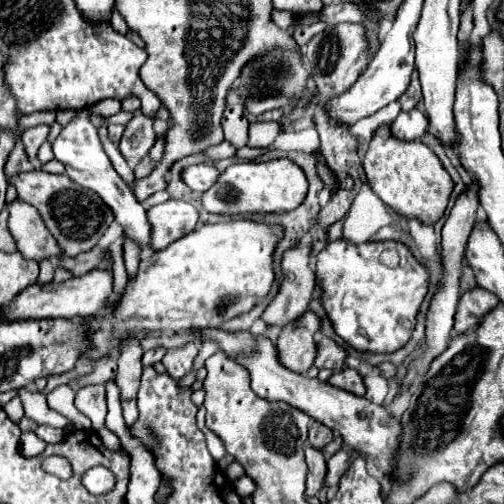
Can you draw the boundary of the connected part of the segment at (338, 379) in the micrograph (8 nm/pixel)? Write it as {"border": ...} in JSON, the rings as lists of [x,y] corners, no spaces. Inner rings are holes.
{"border":[[[345,368],[341,372],[335,372],[329,380],[327,380],[331,386],[337,386],[337,388],[343,388],[355,396],[363,396],[365,394],[365,386],[363,386],[363,378],[357,374],[357,370],[353,368]]]}

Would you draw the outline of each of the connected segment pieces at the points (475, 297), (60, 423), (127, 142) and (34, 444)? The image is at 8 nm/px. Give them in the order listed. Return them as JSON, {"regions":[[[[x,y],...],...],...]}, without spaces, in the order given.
{"regions":[[[[475,288],[471,292],[465,292],[457,312],[455,312],[455,332],[465,334],[479,326],[481,318],[491,312],[499,300],[495,296],[489,296],[489,292],[483,292],[483,288]]],[[[21,388],[19,390],[19,396],[23,400],[23,408],[25,408],[25,416],[35,420],[37,424],[47,424],[47,426],[53,426],[53,428],[61,428],[61,430],[75,430],[73,424],[69,420],[65,420],[59,412],[51,410],[47,406],[47,400],[45,400],[45,394],[35,390],[35,392],[29,392],[27,388]]],[[[137,114],[125,128],[125,134],[119,142],[119,152],[123,154],[125,160],[143,158],[153,144],[155,144],[155,132],[151,118]]],[[[23,432],[21,434],[21,452],[25,456],[35,456],[43,448],[45,448],[45,442],[41,438],[37,438],[35,432]]]]}

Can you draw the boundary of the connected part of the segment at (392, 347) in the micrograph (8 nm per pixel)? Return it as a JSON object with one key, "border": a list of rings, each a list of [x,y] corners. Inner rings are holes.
{"border":[[[347,240],[329,242],[327,248],[317,256],[317,280],[321,286],[325,312],[331,318],[335,332],[357,352],[373,352],[373,354],[395,352],[403,344],[407,344],[415,328],[415,318],[421,308],[421,302],[429,290],[429,270],[411,254],[411,250],[405,244],[395,240],[363,242],[363,244],[351,244]],[[387,248],[395,248],[399,252],[397,268],[389,268],[381,264],[379,256]]]}

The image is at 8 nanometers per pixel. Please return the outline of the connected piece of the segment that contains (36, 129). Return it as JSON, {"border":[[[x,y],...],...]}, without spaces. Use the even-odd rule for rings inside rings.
{"border":[[[39,124],[39,126],[33,126],[33,128],[27,128],[23,132],[23,144],[25,144],[25,150],[31,158],[37,156],[37,150],[39,146],[47,140],[47,136],[50,130],[50,126],[45,124]]]}

